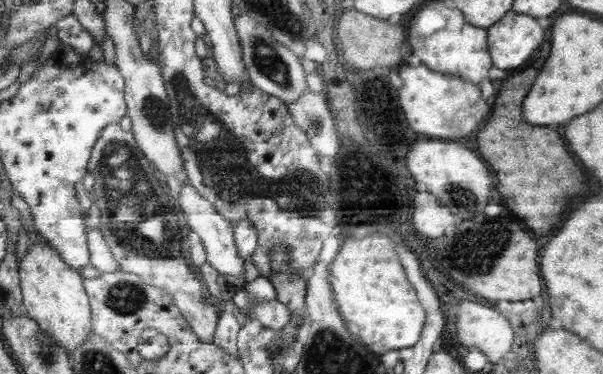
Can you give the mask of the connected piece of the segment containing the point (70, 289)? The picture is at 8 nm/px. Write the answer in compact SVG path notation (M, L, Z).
M46 238L29 248L21 263L21 278L26 313L40 323L44 332L70 354L88 343L88 339L95 334L95 322L85 279L66 263L60 251L56 251Z

